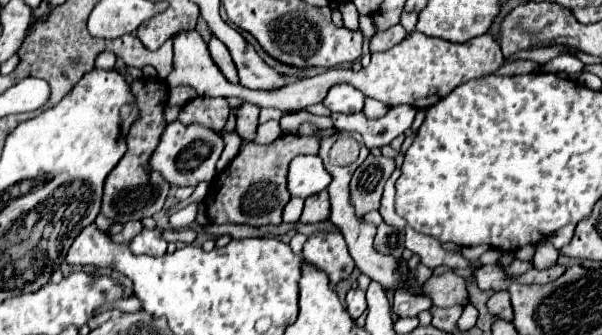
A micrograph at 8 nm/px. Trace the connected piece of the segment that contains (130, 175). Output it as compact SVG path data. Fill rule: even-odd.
M138 78L132 82L132 92L138 98L140 106L140 122L132 126L126 142L128 152L118 162L116 170L108 176L106 188L104 188L104 202L102 202L102 214L124 224L128 220L140 220L146 216L154 216L162 210L166 196L170 192L170 184L164 180L160 172L150 170L150 156L158 146L158 140L166 128L164 120L164 106L168 102L168 84L162 78Z

